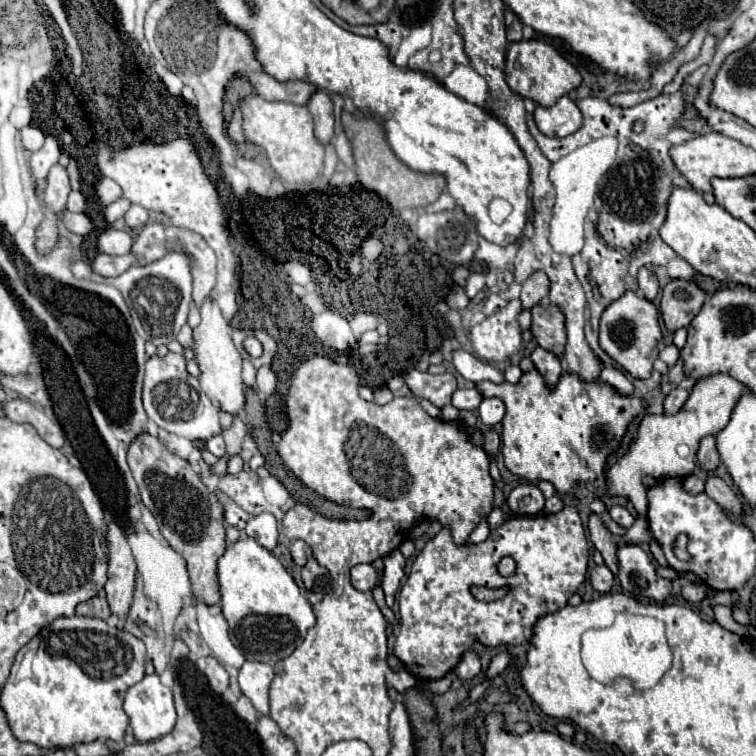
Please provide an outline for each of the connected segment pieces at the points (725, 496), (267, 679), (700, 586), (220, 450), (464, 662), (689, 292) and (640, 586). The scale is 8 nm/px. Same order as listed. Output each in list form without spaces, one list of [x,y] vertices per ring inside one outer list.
[[[707,474],[705,478],[705,494],[711,496],[721,508],[725,508],[727,512],[733,512],[737,516],[743,514],[743,508],[741,508],[741,500],[739,496],[733,492],[731,486],[725,484],[723,478],[715,476],[715,474]]]
[[[245,662],[239,670],[241,692],[253,702],[259,714],[269,712],[269,686],[275,678],[275,670],[263,662]]]
[[[687,582],[681,594],[687,602],[701,602],[707,596],[707,586],[703,582]]]
[[[217,434],[217,436],[209,438],[209,440],[207,440],[207,450],[213,452],[215,456],[223,456],[223,454],[225,454],[225,440],[223,440],[223,436]]]
[[[471,648],[471,650],[467,650],[467,652],[463,654],[461,662],[459,662],[457,668],[455,668],[455,674],[457,674],[461,680],[471,680],[471,678],[475,678],[479,672],[481,672],[479,654]]]
[[[671,280],[663,288],[663,298],[661,298],[661,316],[665,326],[671,332],[689,326],[693,316],[701,310],[703,300],[705,292],[695,282]]]
[[[619,544],[617,546],[617,564],[619,564],[619,582],[627,594],[639,600],[661,602],[672,590],[672,582],[659,578],[651,556],[637,544]]]

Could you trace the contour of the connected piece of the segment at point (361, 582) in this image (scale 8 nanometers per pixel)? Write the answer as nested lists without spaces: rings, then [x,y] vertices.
[[[357,564],[351,568],[351,584],[361,592],[371,592],[375,586],[381,586],[383,570],[377,570],[373,564]]]

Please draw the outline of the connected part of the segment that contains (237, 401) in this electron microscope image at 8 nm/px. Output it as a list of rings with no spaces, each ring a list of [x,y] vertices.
[[[205,300],[201,306],[201,324],[193,330],[193,350],[195,350],[195,360],[201,368],[201,388],[209,396],[215,408],[239,416],[243,412],[245,404],[245,382],[241,380],[241,354],[237,352],[233,340],[231,340],[231,326],[221,314],[221,308],[217,306],[215,300]]]

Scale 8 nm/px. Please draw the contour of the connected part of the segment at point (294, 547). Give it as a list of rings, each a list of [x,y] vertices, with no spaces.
[[[293,540],[291,542],[291,556],[297,566],[305,566],[305,562],[311,558],[311,548],[303,540]]]

